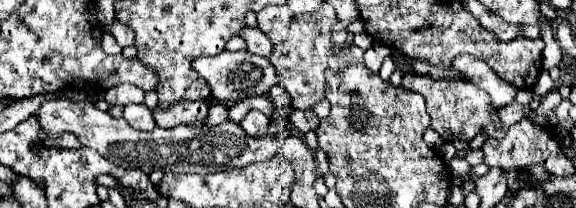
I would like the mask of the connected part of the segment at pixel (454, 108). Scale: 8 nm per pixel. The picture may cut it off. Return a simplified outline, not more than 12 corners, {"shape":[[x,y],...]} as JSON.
{"shape":[[404,73],[402,85],[422,93],[432,129],[444,141],[478,133],[500,139],[530,107],[488,115],[488,93],[472,83]]}

